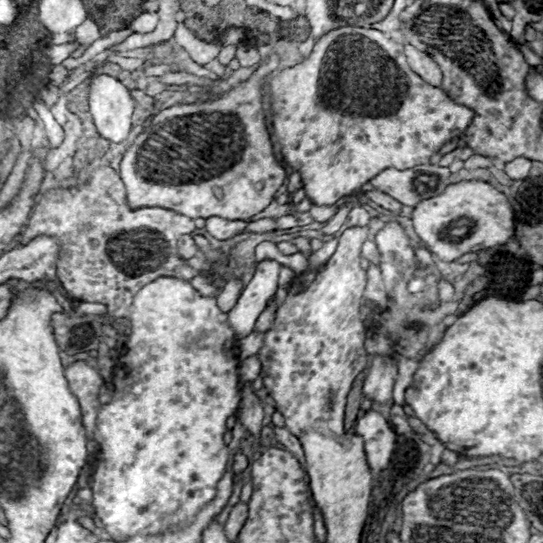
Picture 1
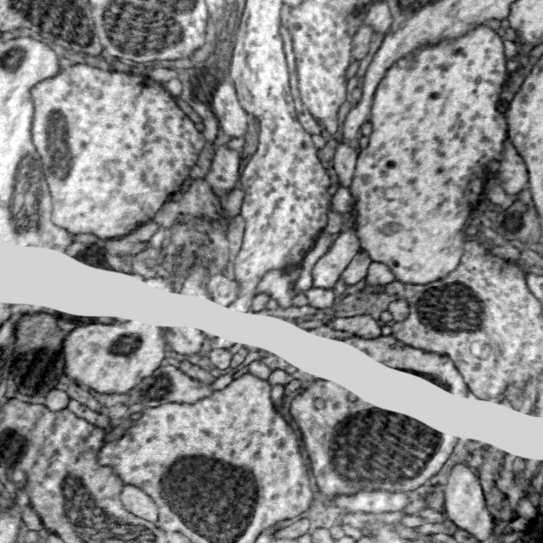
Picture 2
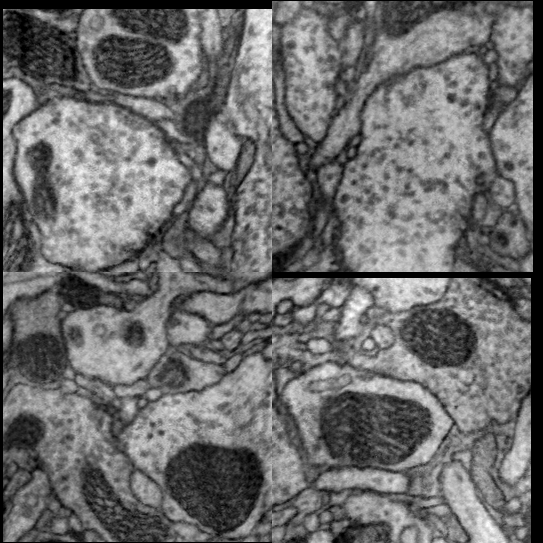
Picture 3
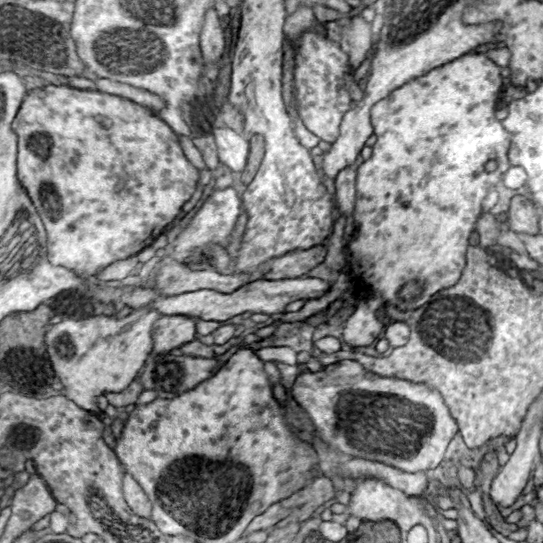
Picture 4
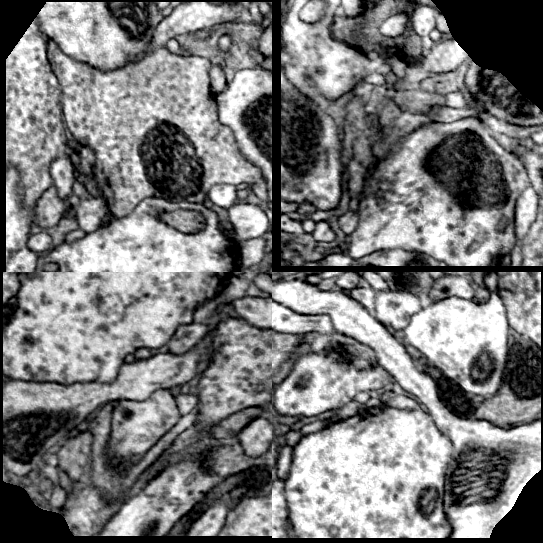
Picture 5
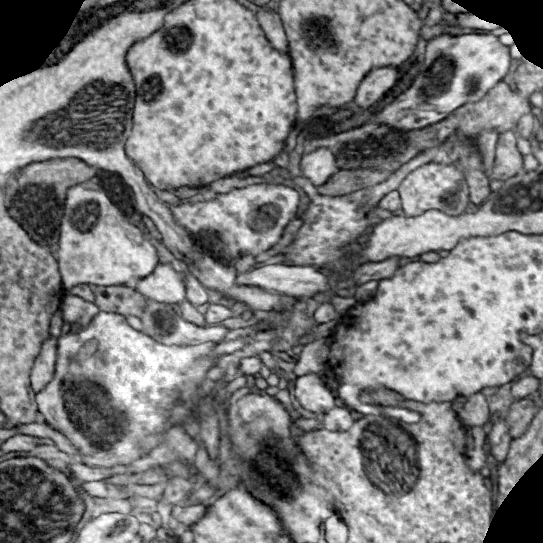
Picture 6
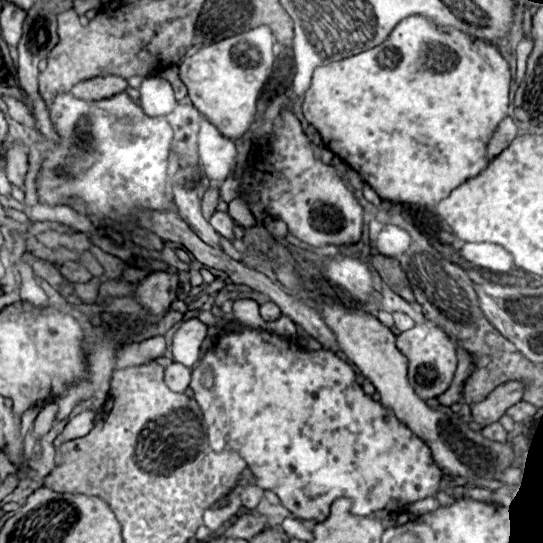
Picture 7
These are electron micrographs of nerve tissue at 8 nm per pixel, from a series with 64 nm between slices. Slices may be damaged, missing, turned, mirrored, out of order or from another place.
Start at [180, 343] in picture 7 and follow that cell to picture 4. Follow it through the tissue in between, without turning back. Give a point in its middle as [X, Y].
[361, 329]

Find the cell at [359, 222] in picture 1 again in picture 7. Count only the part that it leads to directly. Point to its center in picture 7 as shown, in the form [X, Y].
[223, 224]

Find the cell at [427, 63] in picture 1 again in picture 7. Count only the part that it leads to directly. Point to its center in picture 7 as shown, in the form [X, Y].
[99, 87]

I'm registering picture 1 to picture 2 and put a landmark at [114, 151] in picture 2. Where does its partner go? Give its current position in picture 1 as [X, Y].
[497, 380]

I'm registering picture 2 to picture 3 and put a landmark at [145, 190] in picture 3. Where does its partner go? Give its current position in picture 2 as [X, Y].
[161, 155]

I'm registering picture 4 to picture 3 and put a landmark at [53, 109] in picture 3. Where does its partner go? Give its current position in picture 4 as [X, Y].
[50, 100]

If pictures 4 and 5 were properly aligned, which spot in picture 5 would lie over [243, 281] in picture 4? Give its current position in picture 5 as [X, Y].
[309, 321]

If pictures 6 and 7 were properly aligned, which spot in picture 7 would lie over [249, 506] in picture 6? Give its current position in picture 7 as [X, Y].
[63, 337]

